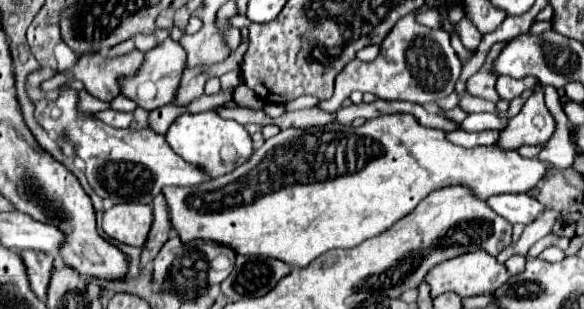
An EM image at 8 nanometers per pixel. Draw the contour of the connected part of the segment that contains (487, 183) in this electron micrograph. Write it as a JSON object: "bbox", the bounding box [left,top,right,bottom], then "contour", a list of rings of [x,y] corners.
{"bbox":[162,114,548,268],"contour":[[[390,114],[368,120],[360,128],[338,126],[334,122],[306,130],[280,130],[280,134],[266,140],[254,150],[252,158],[234,172],[198,186],[168,186],[162,192],[170,208],[172,226],[182,242],[206,238],[230,246],[238,254],[266,254],[302,268],[328,250],[352,248],[382,234],[410,214],[424,194],[438,188],[464,186],[476,198],[504,192],[522,194],[538,186],[548,166],[546,162],[522,158],[516,150],[500,150],[498,146],[460,148],[454,146],[440,128],[426,128],[410,114]]]}

